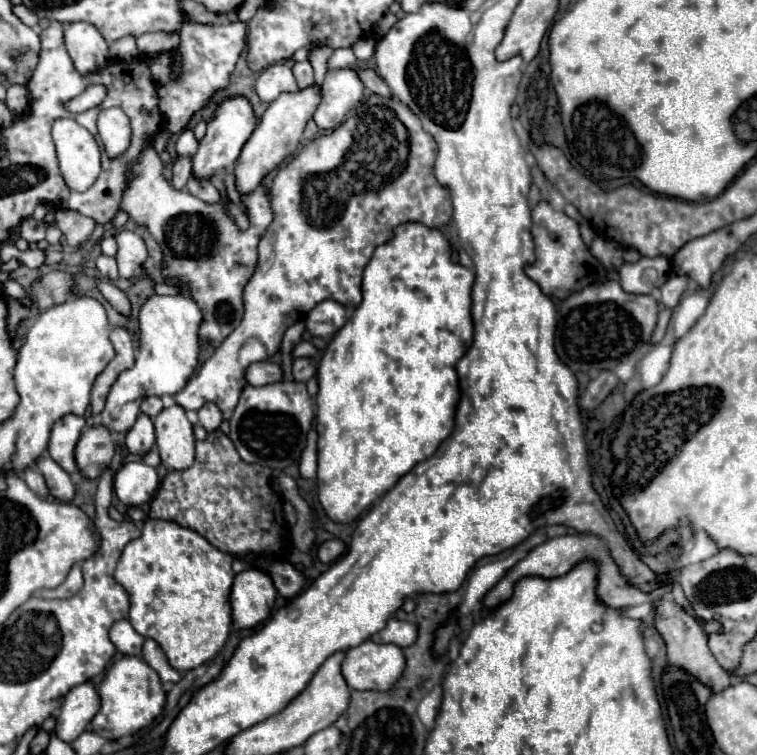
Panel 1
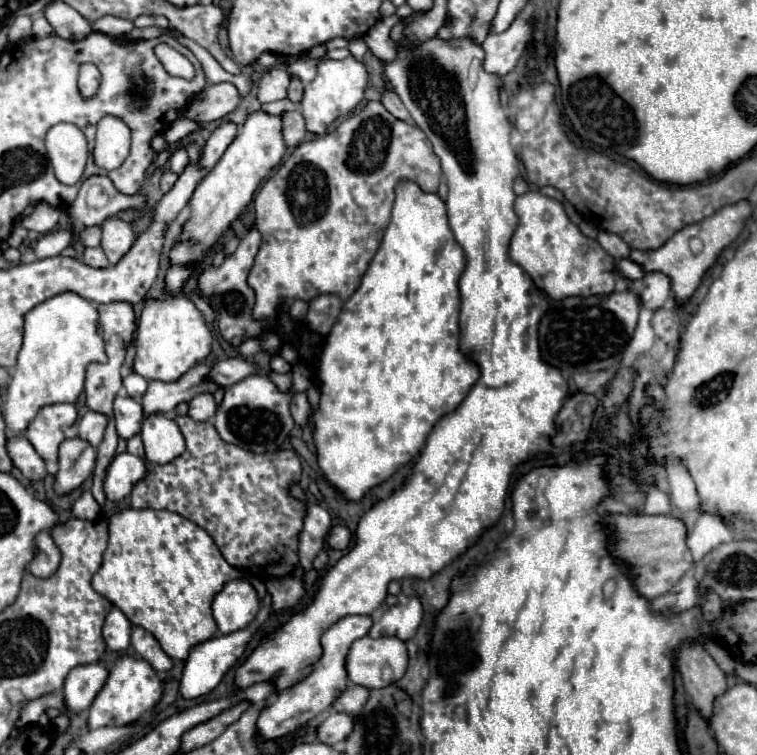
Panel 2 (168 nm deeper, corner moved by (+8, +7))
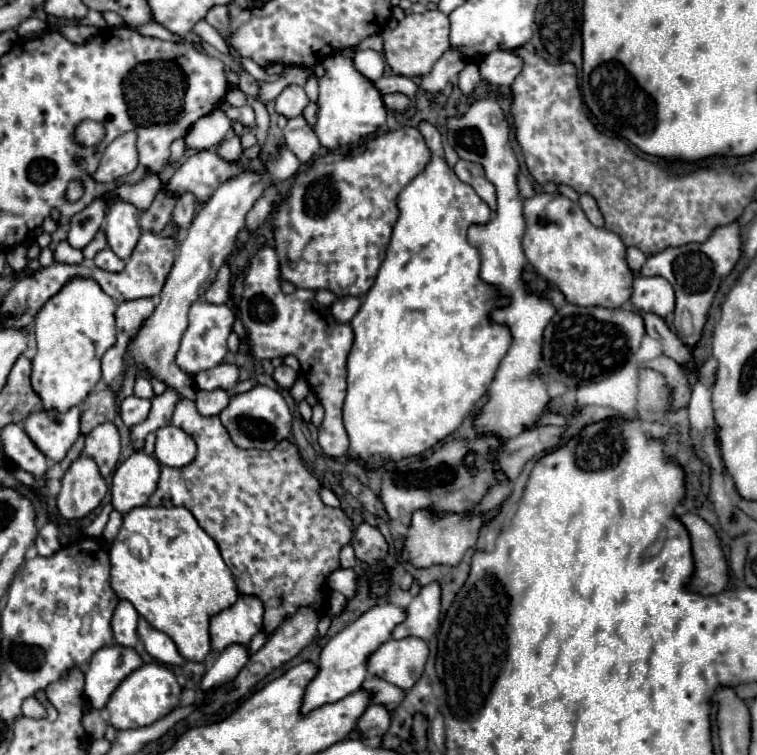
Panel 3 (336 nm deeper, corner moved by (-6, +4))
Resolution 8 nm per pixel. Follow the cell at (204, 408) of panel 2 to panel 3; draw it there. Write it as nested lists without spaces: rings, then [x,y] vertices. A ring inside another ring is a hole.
[[[198,390],[196,392],[196,408],[204,416],[218,416],[220,410],[228,406],[228,402],[230,402],[230,396],[226,390],[212,390],[212,392]]]

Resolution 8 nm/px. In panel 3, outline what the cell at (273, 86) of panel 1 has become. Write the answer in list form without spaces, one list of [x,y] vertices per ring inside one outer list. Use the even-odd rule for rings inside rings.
[[[290,84],[276,98],[276,112],[284,114],[286,118],[294,118],[294,116],[302,114],[302,110],[308,102],[310,100],[308,100],[304,88],[298,86],[298,84]]]

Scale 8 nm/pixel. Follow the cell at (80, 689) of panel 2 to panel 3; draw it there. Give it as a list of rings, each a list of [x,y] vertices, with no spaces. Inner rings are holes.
[[[106,646],[100,648],[86,670],[86,686],[84,696],[90,702],[90,708],[104,708],[110,694],[116,690],[116,686],[138,666],[142,666],[142,660],[136,650],[122,648],[122,646]]]

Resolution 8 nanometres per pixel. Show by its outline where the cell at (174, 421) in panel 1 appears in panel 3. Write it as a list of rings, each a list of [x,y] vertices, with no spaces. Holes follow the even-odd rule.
[[[168,424],[160,430],[156,430],[156,452],[154,452],[154,456],[164,466],[182,468],[194,460],[196,442],[188,434],[184,434],[184,430]]]

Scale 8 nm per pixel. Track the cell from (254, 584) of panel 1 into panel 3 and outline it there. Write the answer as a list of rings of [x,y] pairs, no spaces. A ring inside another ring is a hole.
[[[242,594],[238,600],[210,620],[212,650],[222,652],[230,644],[248,644],[262,628],[264,604],[252,594]]]

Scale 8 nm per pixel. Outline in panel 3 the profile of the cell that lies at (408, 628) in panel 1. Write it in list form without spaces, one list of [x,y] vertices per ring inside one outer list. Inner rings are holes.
[[[436,582],[422,586],[420,594],[412,600],[412,604],[406,608],[406,620],[400,622],[392,638],[424,638],[430,640],[440,626],[440,586]]]

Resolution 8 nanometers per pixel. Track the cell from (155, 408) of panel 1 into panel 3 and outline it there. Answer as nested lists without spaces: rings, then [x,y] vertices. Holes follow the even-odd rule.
[[[138,376],[136,378],[136,386],[134,386],[134,394],[138,398],[152,398],[154,396],[154,390],[152,390],[152,384],[146,376]]]

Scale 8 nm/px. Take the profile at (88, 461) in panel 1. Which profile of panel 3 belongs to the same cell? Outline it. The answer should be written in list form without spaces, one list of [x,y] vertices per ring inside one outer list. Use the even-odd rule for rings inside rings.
[[[78,456],[72,466],[66,470],[64,478],[62,478],[62,490],[58,494],[58,512],[64,520],[74,520],[74,518],[84,518],[88,512],[92,512],[100,500],[106,496],[106,482],[100,476],[100,470],[96,466],[96,462],[88,456]]]

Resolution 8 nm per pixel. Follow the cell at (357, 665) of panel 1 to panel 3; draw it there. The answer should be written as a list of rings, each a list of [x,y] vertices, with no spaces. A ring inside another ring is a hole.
[[[388,640],[368,658],[368,672],[402,690],[408,690],[422,676],[426,660],[428,646],[424,640]]]

